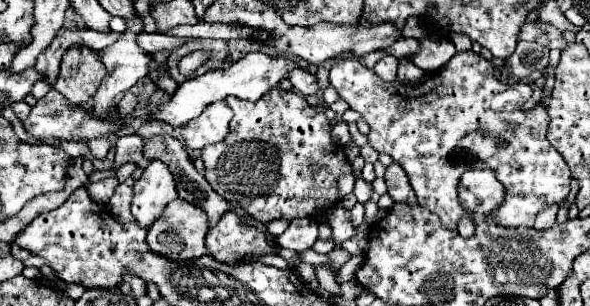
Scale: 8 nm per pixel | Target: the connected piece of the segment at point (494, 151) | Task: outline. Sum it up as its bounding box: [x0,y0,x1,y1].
[331,51,571,229]

